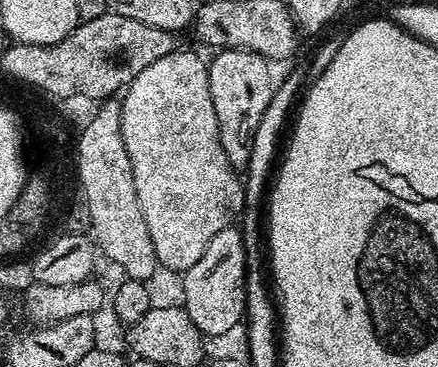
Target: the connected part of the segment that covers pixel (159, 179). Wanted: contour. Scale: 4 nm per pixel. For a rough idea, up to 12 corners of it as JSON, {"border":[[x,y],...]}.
{"border":[[207,60],[148,65],[120,102],[140,213],[184,273],[243,214]]}

